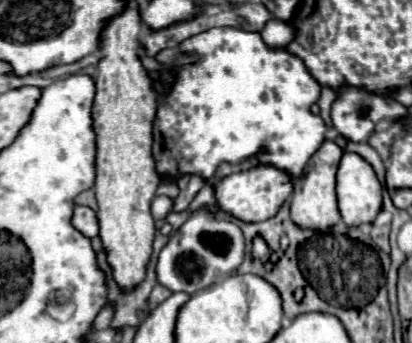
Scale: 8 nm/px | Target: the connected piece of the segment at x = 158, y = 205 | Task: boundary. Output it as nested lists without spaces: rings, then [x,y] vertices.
[[[156,196],[154,200],[152,200],[152,216],[156,218],[156,220],[164,220],[168,214],[170,214],[170,210],[172,210],[172,198],[168,198],[168,196]]]

